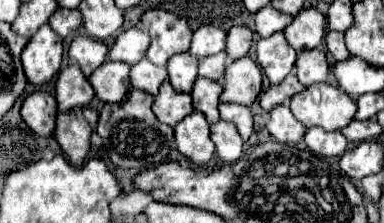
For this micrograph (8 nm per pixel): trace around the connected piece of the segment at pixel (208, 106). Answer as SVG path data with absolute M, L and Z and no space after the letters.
M198 78L192 88L194 110L200 110L210 124L220 120L220 114L218 114L220 94L222 94L222 84L208 78Z

